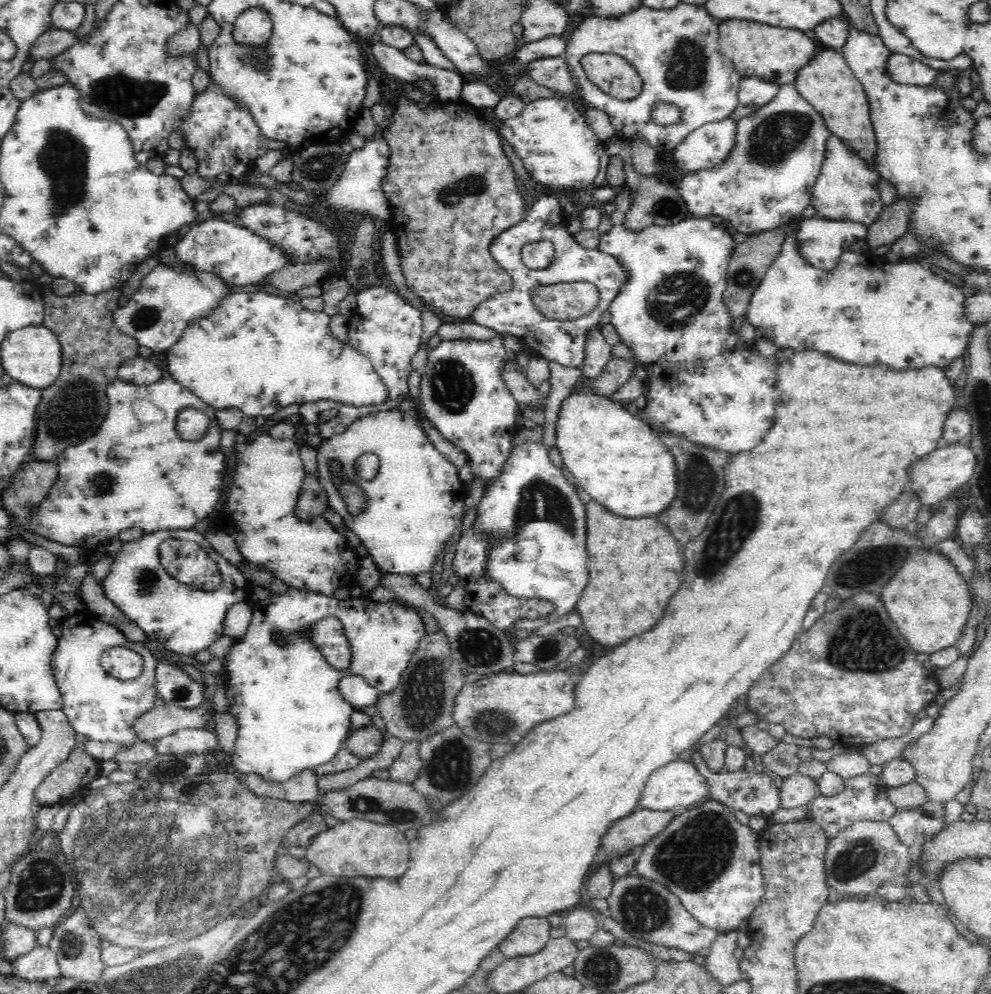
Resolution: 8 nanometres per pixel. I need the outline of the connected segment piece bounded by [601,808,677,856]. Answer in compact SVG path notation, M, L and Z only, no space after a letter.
M642 809L611 822L602 837L606 855L623 855L653 839L675 816L675 810Z

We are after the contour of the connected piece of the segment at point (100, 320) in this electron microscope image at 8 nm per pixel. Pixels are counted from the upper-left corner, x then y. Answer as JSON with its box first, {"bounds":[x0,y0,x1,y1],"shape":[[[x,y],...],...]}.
{"bounds":[33,285,139,461],"shape":[[[40,285],[40,294],[45,306],[43,325],[58,335],[63,366],[58,380],[42,392],[33,451],[40,461],[52,461],[62,450],[96,434],[109,409],[107,386],[117,380],[119,369],[126,360],[139,355],[139,344],[114,325],[114,314],[119,308],[119,298],[123,296],[120,288],[62,298],[53,294],[50,285]]]}

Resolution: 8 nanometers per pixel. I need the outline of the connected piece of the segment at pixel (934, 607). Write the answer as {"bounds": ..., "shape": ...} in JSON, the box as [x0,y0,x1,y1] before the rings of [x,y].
{"bounds":[882,546,972,654],"shape":[[[920,546],[910,550],[900,572],[882,588],[882,602],[913,651],[922,654],[932,654],[956,644],[972,610],[970,587],[951,560],[944,558],[937,548]]]}

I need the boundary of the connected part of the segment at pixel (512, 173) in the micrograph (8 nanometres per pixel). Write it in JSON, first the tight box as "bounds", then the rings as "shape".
{"bounds":[379,95,526,318],"shape":[[[402,95],[397,100],[390,123],[385,123],[382,126],[387,127],[387,130],[380,130],[379,132],[386,139],[386,143],[390,145],[389,164],[386,176],[382,178],[382,190],[384,195],[388,197],[390,204],[390,224],[393,234],[397,237],[398,253],[400,263],[402,263],[402,273],[406,277],[406,284],[420,297],[420,300],[441,310],[444,315],[458,316],[460,318],[470,317],[482,302],[486,302],[492,296],[498,296],[498,293],[510,290],[513,286],[511,275],[494,261],[494,257],[490,253],[490,246],[492,246],[490,242],[494,238],[498,238],[498,234],[504,233],[510,226],[514,226],[517,222],[525,219],[526,205],[524,204],[524,198],[518,192],[518,184],[516,184],[516,179],[520,175],[520,172],[511,167],[510,160],[506,157],[502,149],[500,137],[496,133],[498,132],[497,127],[489,127],[479,109],[473,107],[464,97],[456,102],[439,101],[438,106],[430,106],[430,108],[424,106],[424,108],[421,108],[421,106],[412,104],[406,95]]]}

